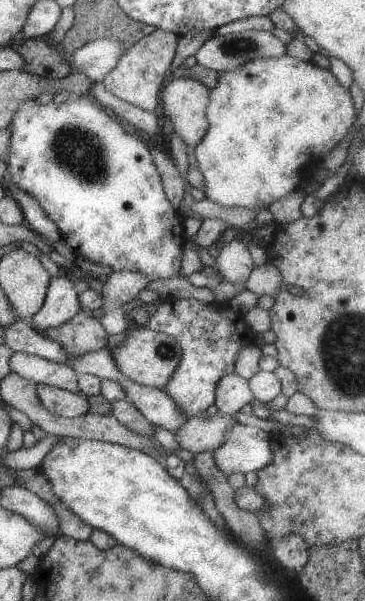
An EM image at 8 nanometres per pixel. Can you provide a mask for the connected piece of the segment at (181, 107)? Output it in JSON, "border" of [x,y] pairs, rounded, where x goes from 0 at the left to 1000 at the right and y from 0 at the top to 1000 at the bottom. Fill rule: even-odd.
{"border":[[[468,131],[441,150],[441,170],[482,225],[512,245],[532,245],[570,211],[559,185],[573,170],[570,146],[529,131]]]}

